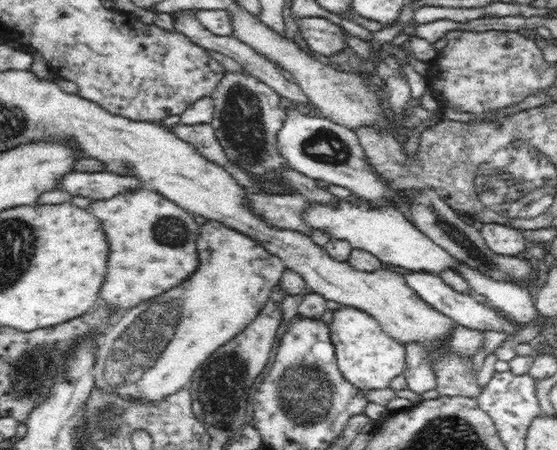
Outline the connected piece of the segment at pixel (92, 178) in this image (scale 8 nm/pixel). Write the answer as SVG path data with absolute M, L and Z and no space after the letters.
M103 171L69 173L63 177L59 186L55 186L55 189L63 189L75 196L89 197L95 201L115 197L121 190L141 189L141 187L145 187L145 184L137 177L119 177L115 173Z

